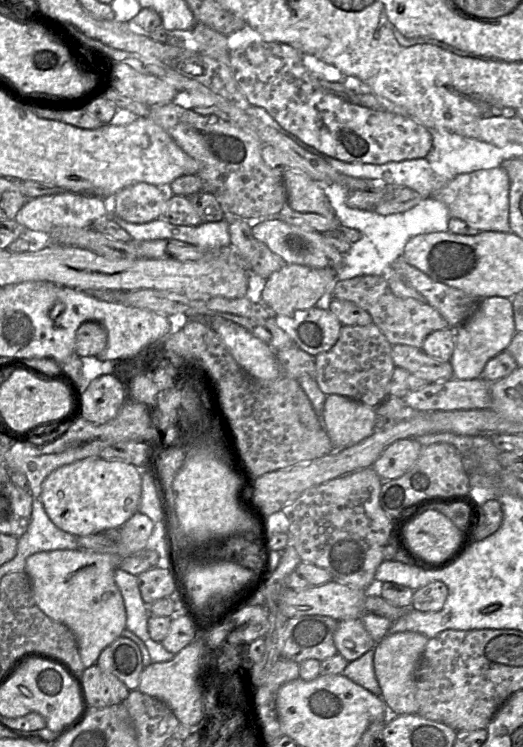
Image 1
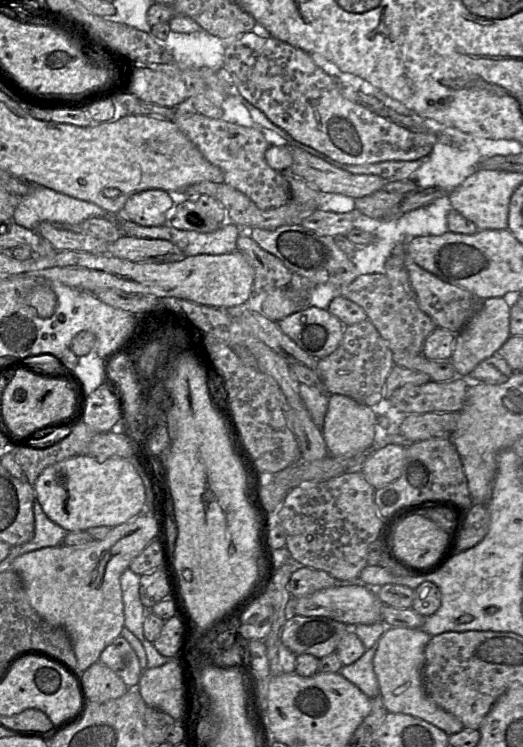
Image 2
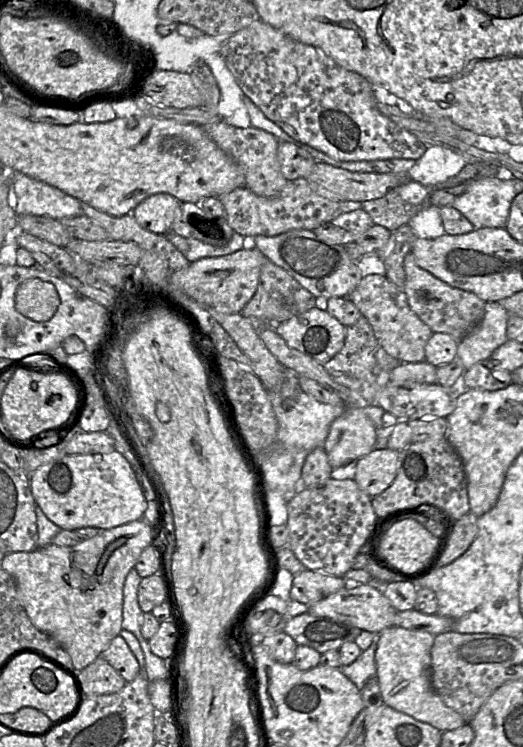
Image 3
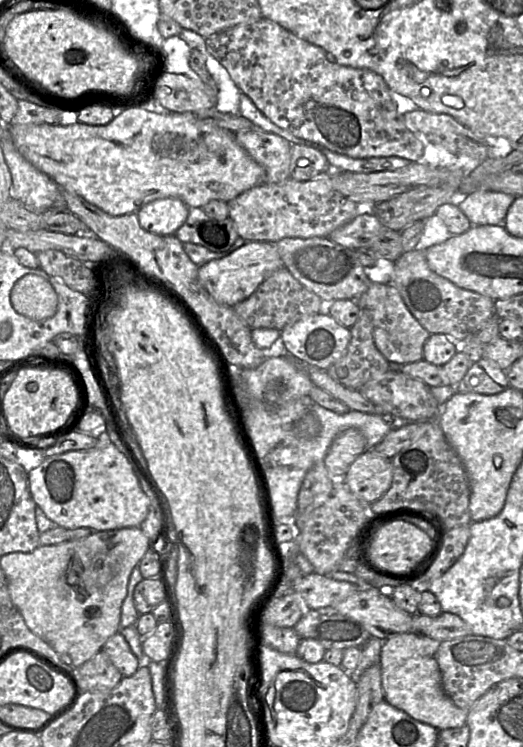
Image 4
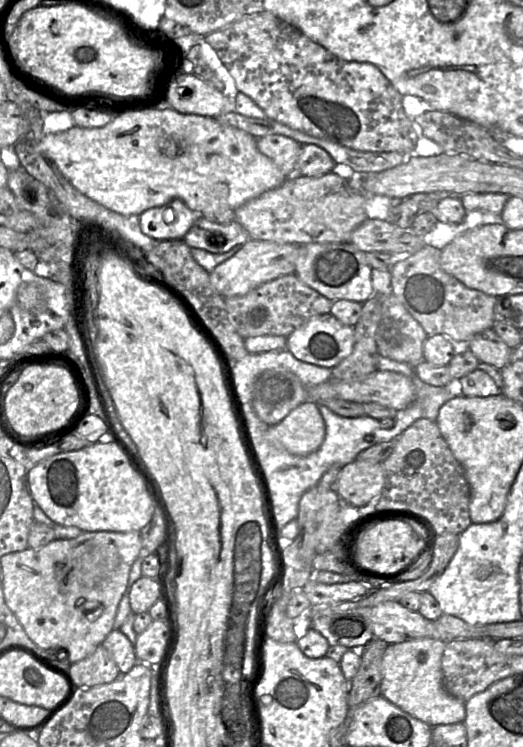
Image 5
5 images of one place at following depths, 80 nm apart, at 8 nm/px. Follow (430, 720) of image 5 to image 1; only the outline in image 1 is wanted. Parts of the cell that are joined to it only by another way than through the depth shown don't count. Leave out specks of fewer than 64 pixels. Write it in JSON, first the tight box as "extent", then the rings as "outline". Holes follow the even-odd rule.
{"extent":[374,632,429,715],"outline":[[[397,632],[377,642],[374,671],[381,688],[382,699],[392,715],[417,714],[415,671],[429,638],[418,632]]]}

